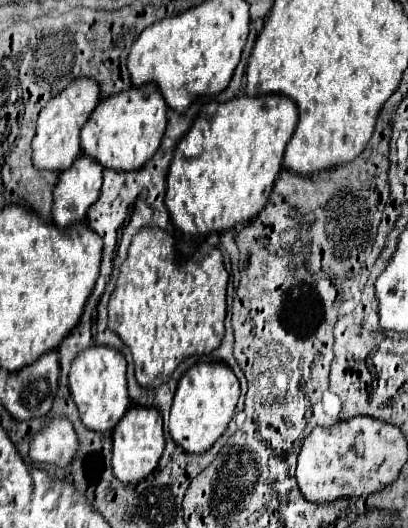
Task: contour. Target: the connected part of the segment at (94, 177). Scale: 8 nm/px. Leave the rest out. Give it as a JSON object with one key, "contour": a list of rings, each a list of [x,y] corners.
{"contour":[[[79,155],[77,161],[59,175],[55,185],[51,209],[53,223],[57,227],[67,227],[83,221],[89,205],[101,195],[101,181],[103,167],[87,155]]]}

